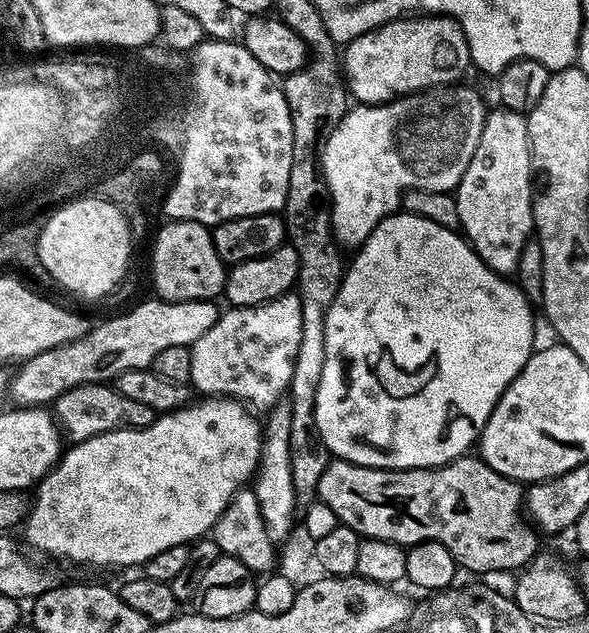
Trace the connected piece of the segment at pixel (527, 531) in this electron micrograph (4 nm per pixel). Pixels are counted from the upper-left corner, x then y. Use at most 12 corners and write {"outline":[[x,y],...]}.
{"outline":[[481,457],[332,460],[316,498],[362,538],[439,542],[463,571],[540,550],[523,487]]}

